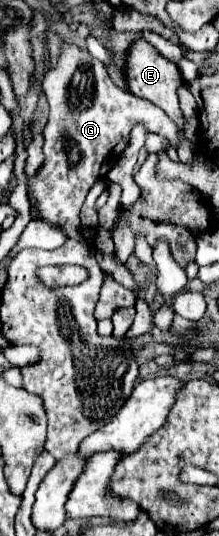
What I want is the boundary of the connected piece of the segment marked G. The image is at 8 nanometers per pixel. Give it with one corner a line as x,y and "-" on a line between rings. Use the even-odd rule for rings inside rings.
62,44
58,64
44,76
42,88
50,106
48,124
44,128
46,162
38,172
38,178
30,180
38,212
42,220
62,226
68,238
85,241
95,238
98,252
112,254
114,242
108,230
100,226
86,228
80,224
78,214
88,190
118,162
120,154
128,146
134,124
144,122
148,132
166,136
172,146
178,146
180,142
180,128
152,102
144,102
144,98
118,88
108,76
106,66
92,58
90,52
80,50
74,44

